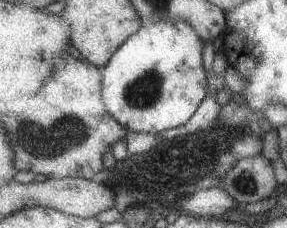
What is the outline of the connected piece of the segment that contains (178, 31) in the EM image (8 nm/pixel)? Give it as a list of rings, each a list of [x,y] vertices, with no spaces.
[[[180,21],[145,22],[112,55],[101,71],[101,103],[105,111],[126,132],[157,134],[179,127],[195,113],[206,97],[206,78],[201,50],[203,42],[187,23]]]

